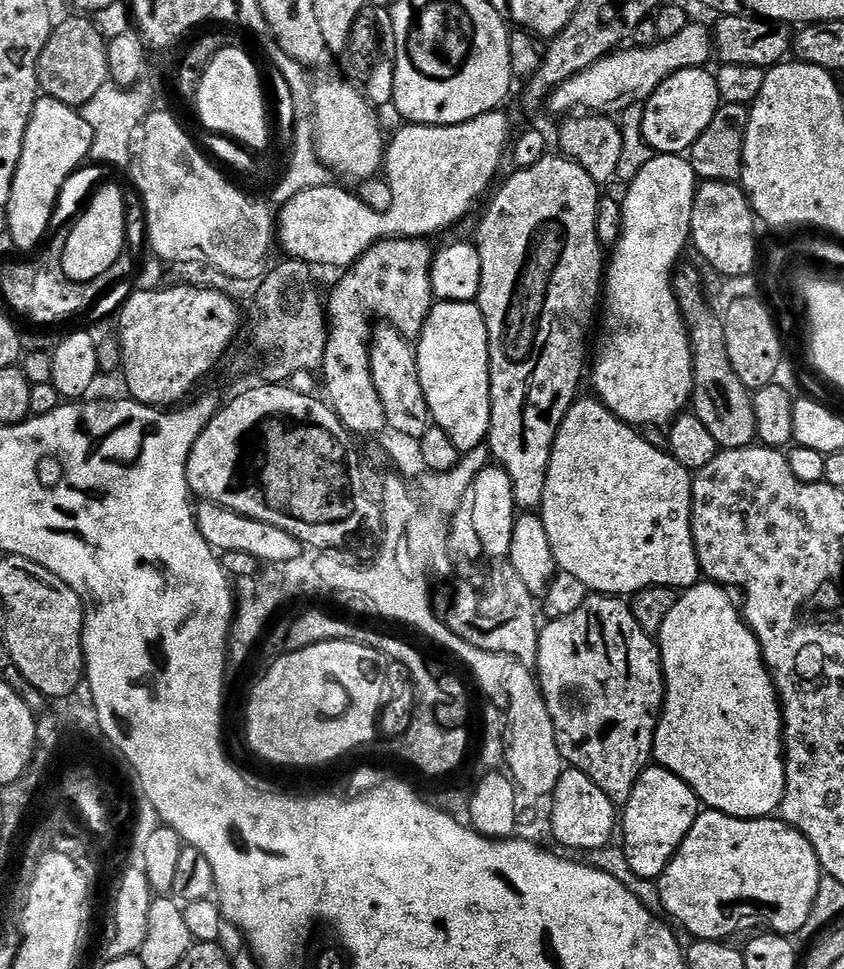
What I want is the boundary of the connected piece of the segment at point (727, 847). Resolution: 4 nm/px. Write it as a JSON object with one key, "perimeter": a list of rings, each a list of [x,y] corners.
{"perimeter":[[[701,811],[690,834],[658,878],[660,900],[664,908],[698,940],[724,940],[731,934],[731,924],[741,916],[768,924],[771,931],[791,937],[806,924],[817,897],[822,869],[814,854],[814,846],[799,830],[779,818],[739,820],[721,812]]]}

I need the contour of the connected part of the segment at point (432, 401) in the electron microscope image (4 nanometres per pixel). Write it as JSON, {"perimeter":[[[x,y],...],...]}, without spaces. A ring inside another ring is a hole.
{"perimeter":[[[453,300],[433,303],[415,349],[418,378],[422,382],[422,390],[428,403],[431,423],[435,427],[446,430],[446,434],[450,434],[450,442],[454,442],[454,446],[461,454],[483,445],[488,439],[488,431],[490,430],[492,403],[490,402],[488,327],[479,303],[454,302]]]}

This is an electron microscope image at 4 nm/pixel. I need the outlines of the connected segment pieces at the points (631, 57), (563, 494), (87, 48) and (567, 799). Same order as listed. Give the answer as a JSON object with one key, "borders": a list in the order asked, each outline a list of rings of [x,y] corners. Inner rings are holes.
{"borders":[[[[689,22],[678,34],[661,39],[650,48],[631,47],[613,52],[611,56],[602,58],[597,64],[582,70],[574,78],[559,84],[555,92],[548,97],[546,107],[552,112],[568,112],[564,114],[576,114],[581,110],[588,114],[622,114],[630,106],[647,102],[654,94],[654,90],[658,90],[658,86],[662,82],[666,82],[666,78],[678,74],[682,70],[708,66],[708,63],[714,60],[714,32],[709,25],[707,28],[704,24]]],[[[577,399],[566,414],[566,418],[554,438],[554,446],[550,454],[550,466],[546,474],[546,488],[538,509],[540,521],[546,526],[546,536],[550,538],[550,546],[556,559],[557,569],[566,574],[574,574],[574,578],[579,578],[588,587],[589,593],[602,596],[631,598],[635,592],[641,592],[654,586],[677,590],[693,588],[702,580],[700,557],[696,555],[696,539],[692,536],[693,473],[684,468],[672,456],[671,451],[655,449],[654,446],[650,446],[644,435],[637,431],[633,425],[623,424],[607,406],[600,403],[599,399],[591,399]]],[[[74,14],[53,27],[52,34],[39,56],[39,82],[41,91],[56,101],[75,108],[84,107],[105,84],[109,83],[106,65],[107,37],[89,17]]],[[[571,766],[565,767],[550,797],[552,803],[552,836],[564,848],[577,848],[580,852],[596,852],[612,840],[612,831],[618,828],[618,808],[612,799],[590,777]]]]}

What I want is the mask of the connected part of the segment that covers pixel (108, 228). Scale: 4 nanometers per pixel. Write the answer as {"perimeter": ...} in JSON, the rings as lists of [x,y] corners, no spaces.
{"perimeter":[[[108,184],[93,195],[90,210],[82,214],[82,218],[70,230],[70,238],[66,238],[66,250],[62,254],[64,273],[74,282],[90,282],[114,262],[125,255],[124,252],[124,192],[116,184]]]}

